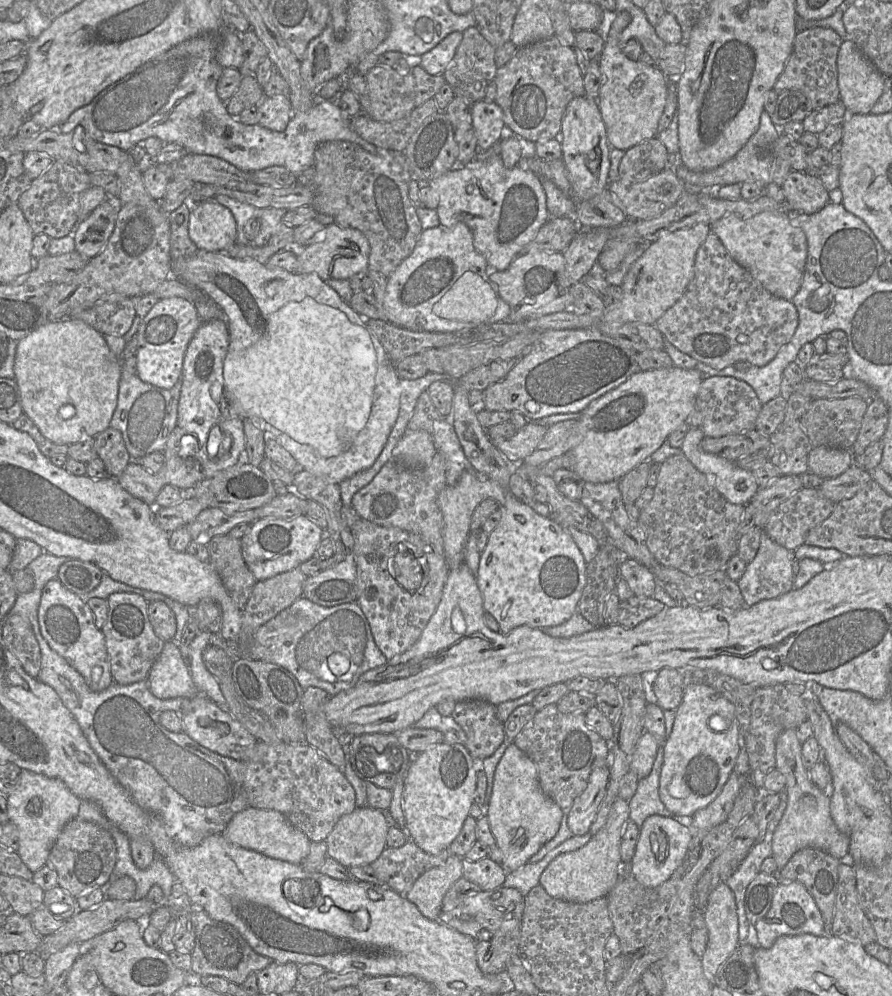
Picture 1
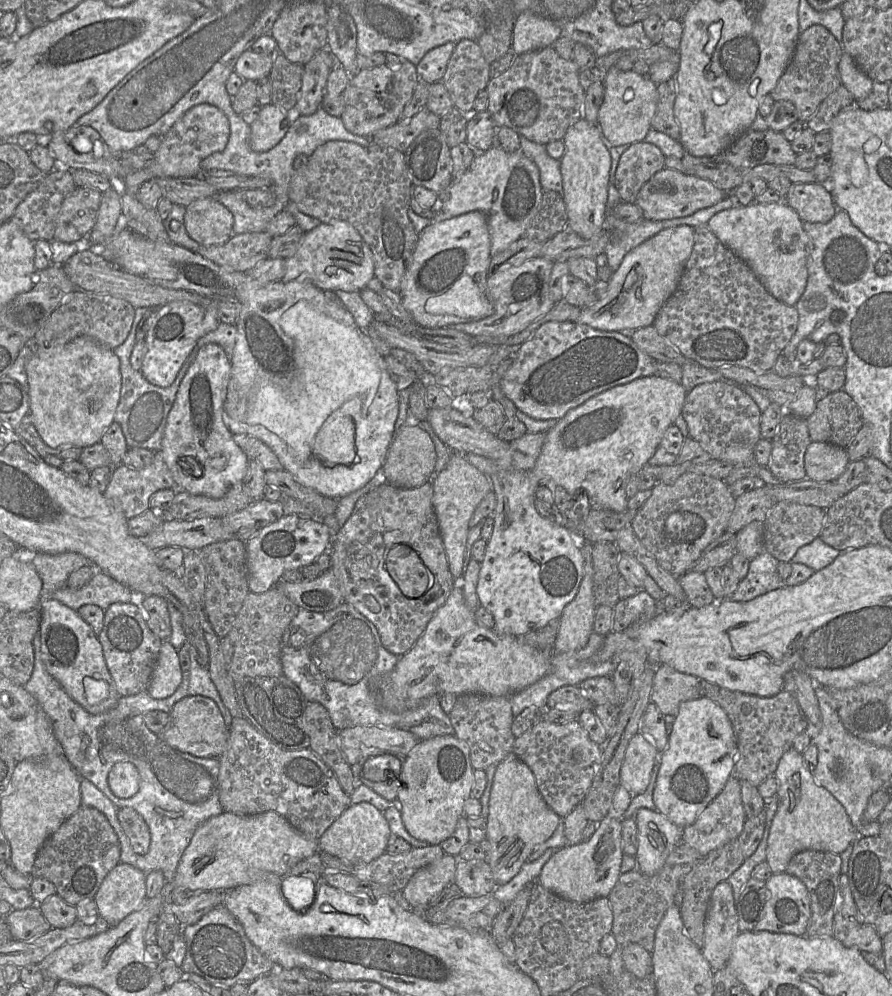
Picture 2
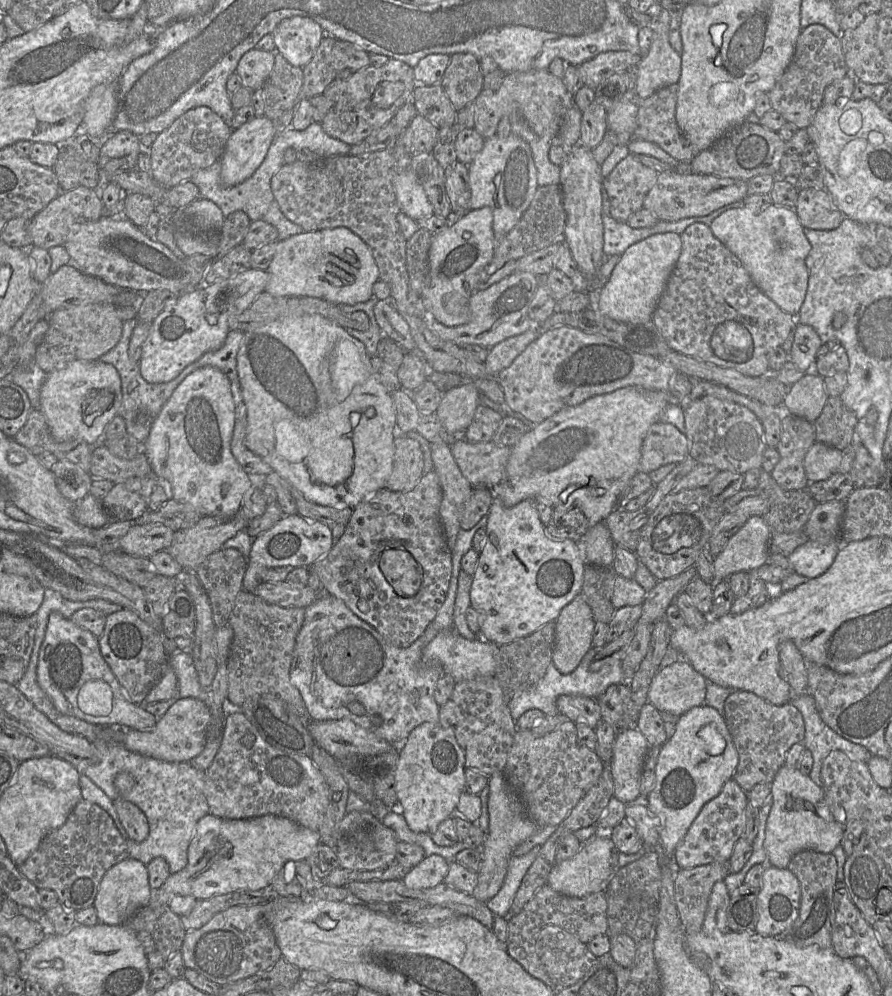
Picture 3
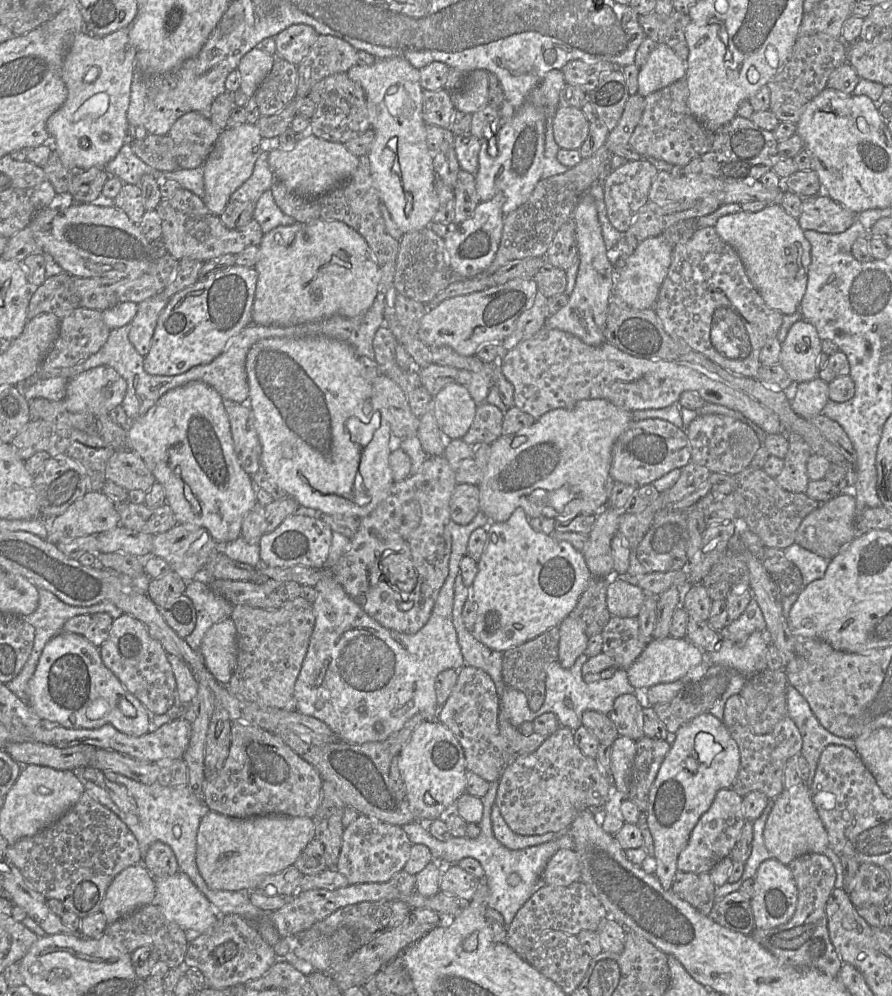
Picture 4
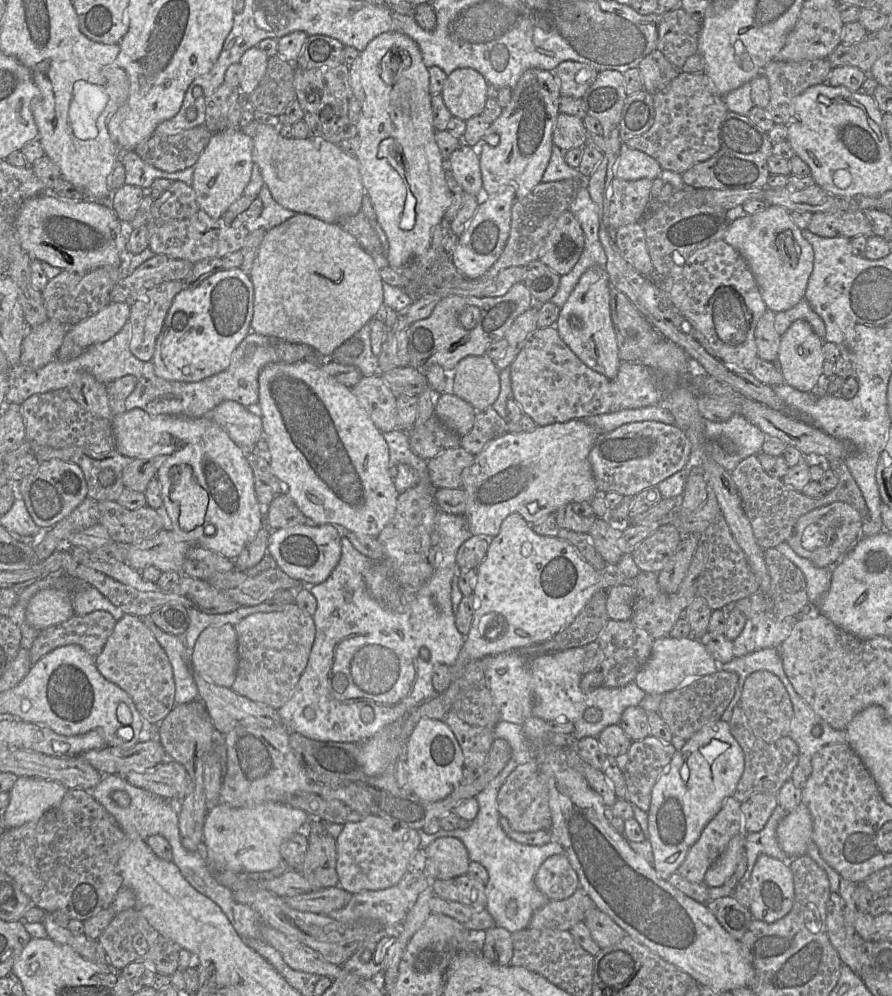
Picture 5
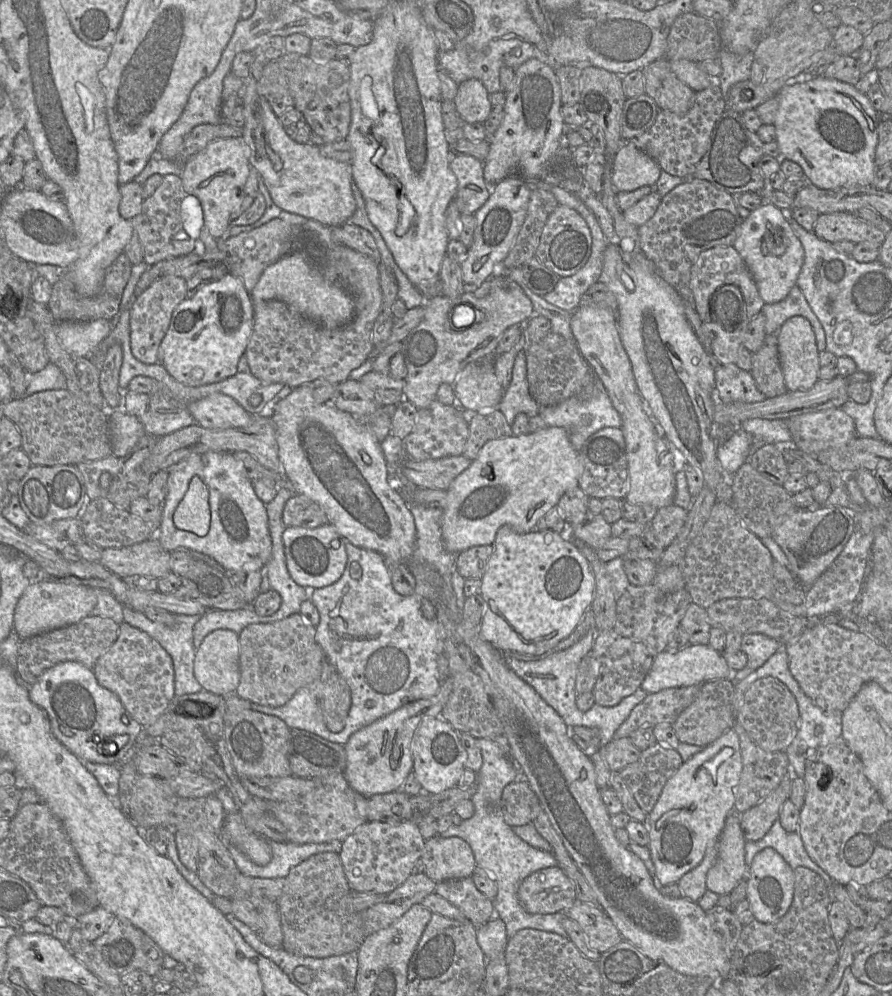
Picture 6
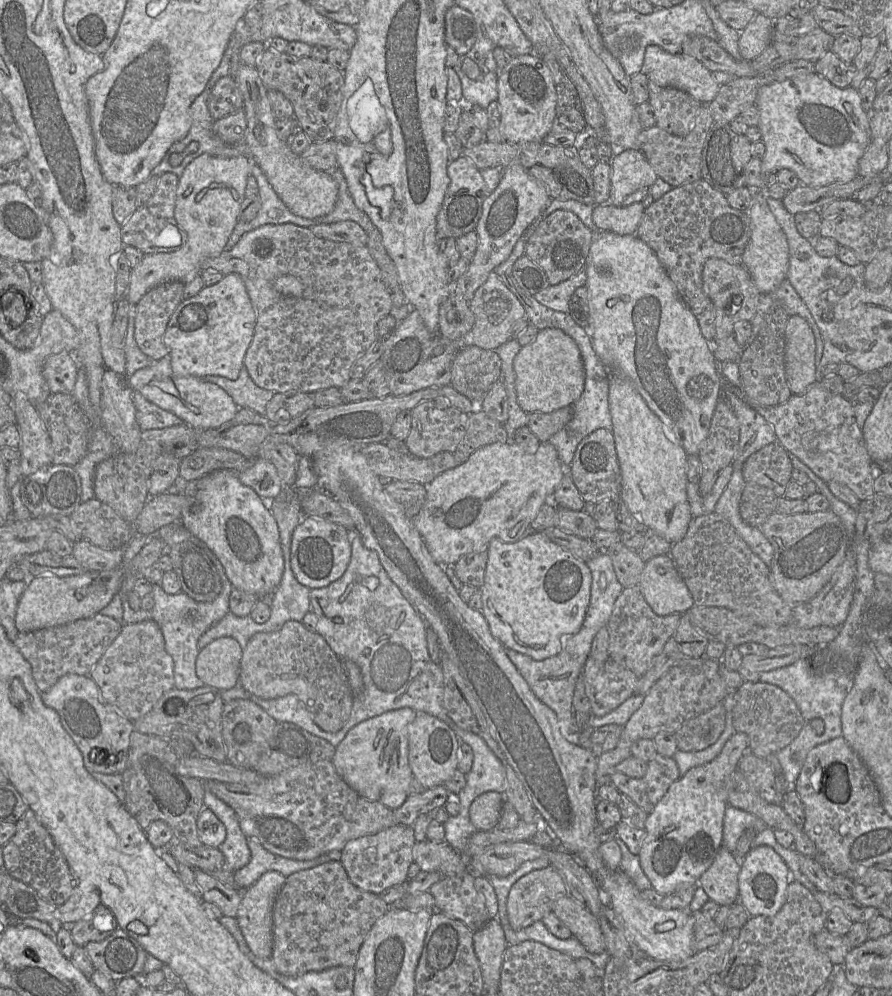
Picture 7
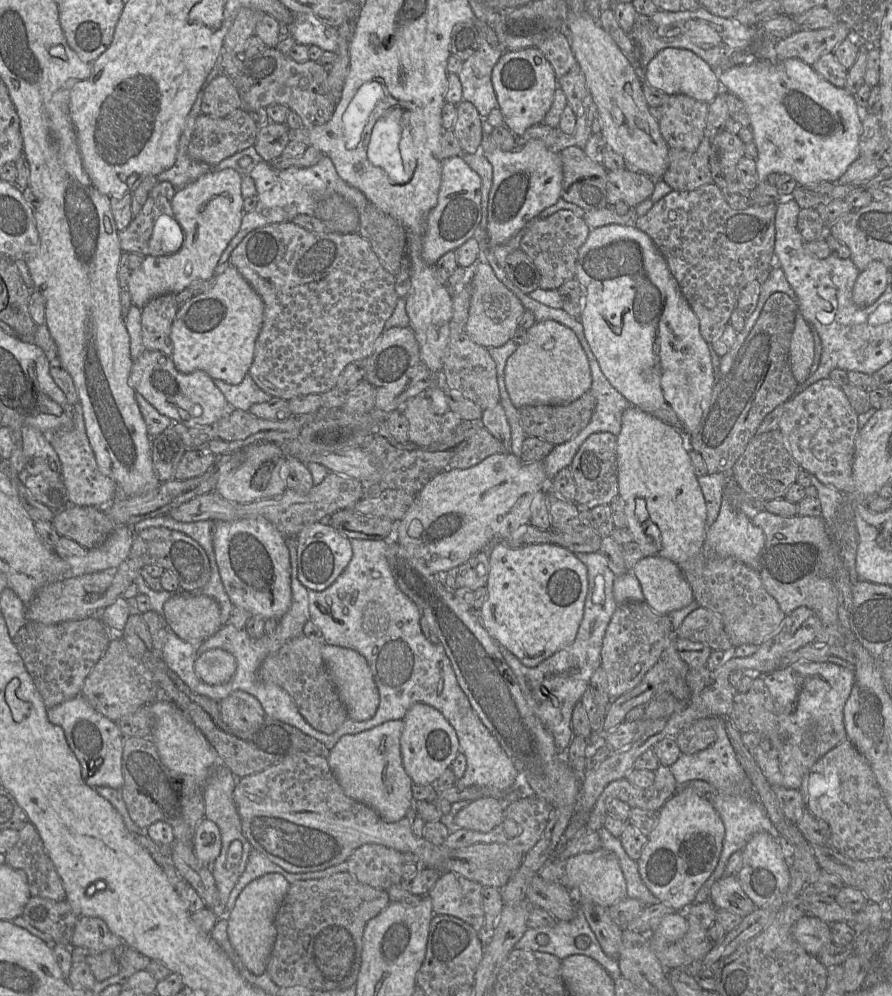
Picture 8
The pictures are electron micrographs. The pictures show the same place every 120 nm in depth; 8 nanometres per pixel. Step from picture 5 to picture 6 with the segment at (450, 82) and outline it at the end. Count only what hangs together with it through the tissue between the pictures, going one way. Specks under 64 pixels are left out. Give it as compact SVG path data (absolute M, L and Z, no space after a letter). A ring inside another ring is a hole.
M472 78L460 83L453 102L461 122L483 123L492 110L488 95L478 79Z

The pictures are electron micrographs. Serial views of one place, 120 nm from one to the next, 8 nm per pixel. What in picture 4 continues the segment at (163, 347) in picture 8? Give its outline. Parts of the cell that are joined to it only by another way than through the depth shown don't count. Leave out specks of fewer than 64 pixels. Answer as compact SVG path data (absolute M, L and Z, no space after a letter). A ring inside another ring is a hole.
M161 292L138 304L138 311L131 322L128 337L136 351L143 357L149 353L158 317L169 299Z

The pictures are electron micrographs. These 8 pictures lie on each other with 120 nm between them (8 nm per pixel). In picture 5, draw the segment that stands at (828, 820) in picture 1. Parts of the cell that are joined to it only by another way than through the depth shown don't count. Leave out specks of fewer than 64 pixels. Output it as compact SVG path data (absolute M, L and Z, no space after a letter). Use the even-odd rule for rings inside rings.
M803 803L788 812L779 822L776 830L780 848L792 858L806 854L808 845L813 842L812 833L812 816Z

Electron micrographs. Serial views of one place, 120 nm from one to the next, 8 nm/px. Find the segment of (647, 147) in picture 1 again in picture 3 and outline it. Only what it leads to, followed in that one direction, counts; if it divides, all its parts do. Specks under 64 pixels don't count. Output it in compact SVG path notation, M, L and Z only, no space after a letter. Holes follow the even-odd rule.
M629 153L603 180L603 187L607 191L610 201L610 215L616 221L627 222L632 214L643 207L645 196L655 184L658 174Z

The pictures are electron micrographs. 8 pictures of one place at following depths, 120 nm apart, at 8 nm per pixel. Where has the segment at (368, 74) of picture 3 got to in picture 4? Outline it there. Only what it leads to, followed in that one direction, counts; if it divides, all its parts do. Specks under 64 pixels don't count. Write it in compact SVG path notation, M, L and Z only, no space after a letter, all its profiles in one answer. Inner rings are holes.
M347 73L323 78L312 87L307 97L315 104L315 112L310 119L311 134L327 141L344 144L371 129L366 94Z

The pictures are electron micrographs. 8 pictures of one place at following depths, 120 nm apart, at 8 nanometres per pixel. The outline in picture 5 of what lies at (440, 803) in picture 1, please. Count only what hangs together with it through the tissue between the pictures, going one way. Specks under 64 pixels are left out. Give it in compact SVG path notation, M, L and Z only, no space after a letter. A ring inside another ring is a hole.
M419 720L404 745L404 762L411 793L422 800L440 801L462 784L464 755L453 731L444 720Z

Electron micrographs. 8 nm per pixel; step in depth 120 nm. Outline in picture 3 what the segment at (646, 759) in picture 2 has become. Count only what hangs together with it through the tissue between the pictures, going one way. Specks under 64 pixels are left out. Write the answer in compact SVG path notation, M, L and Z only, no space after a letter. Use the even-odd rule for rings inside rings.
M637 728L617 730L609 768L614 782L613 796L623 802L637 803L640 779L649 744Z

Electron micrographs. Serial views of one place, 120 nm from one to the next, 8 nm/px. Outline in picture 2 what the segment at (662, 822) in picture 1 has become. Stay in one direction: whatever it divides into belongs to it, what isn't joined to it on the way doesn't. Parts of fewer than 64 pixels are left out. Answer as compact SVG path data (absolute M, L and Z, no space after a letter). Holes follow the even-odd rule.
M640 808L634 816L637 825L637 869L653 876L663 867L672 850L682 842L683 828L658 811Z

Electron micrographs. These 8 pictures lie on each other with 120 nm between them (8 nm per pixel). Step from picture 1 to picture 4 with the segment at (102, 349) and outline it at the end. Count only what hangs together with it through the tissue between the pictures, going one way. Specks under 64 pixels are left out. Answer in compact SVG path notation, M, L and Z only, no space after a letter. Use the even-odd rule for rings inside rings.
M98 366L69 379L63 400L70 412L87 412L97 417L109 414L113 408L120 405L125 397L126 390L126 380L114 368Z

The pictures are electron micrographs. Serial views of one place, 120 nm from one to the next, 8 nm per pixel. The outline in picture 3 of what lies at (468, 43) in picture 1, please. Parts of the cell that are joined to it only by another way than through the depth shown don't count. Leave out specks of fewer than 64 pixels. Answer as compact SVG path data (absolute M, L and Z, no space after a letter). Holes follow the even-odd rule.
M455 53L441 81L445 93L458 112L472 103L483 90L484 74L480 60L471 53Z

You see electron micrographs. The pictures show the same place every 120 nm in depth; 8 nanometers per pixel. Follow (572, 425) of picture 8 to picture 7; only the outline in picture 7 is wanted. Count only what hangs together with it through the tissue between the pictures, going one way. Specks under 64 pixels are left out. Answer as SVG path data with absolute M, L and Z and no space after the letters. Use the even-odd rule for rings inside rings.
M568 405L549 413L529 413L527 426L540 442L547 442L573 418L573 408Z

